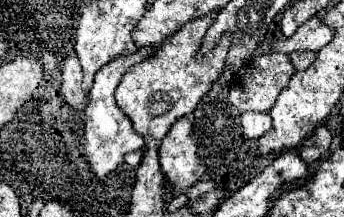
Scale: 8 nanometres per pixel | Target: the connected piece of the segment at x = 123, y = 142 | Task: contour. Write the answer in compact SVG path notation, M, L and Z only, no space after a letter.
M142 47L130 57L118 57L114 61L110 61L108 65L104 65L104 69L100 69L94 77L94 85L90 89L90 101L84 109L84 157L100 181L104 181L112 171L116 171L124 163L126 153L138 151L144 145L144 139L138 137L138 133L132 127L132 121L124 115L122 109L116 107L114 93L116 93L116 87L118 87L122 75L132 65L146 59L150 53L152 53L150 47Z

